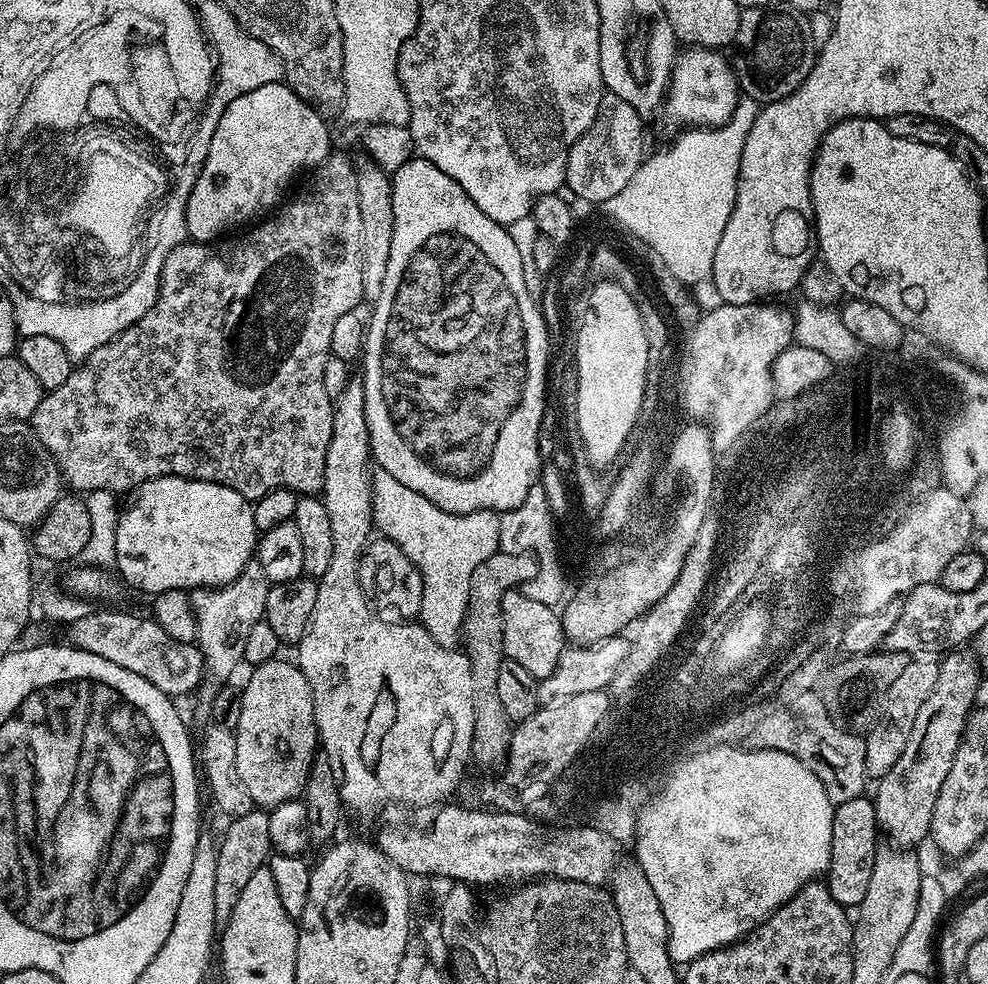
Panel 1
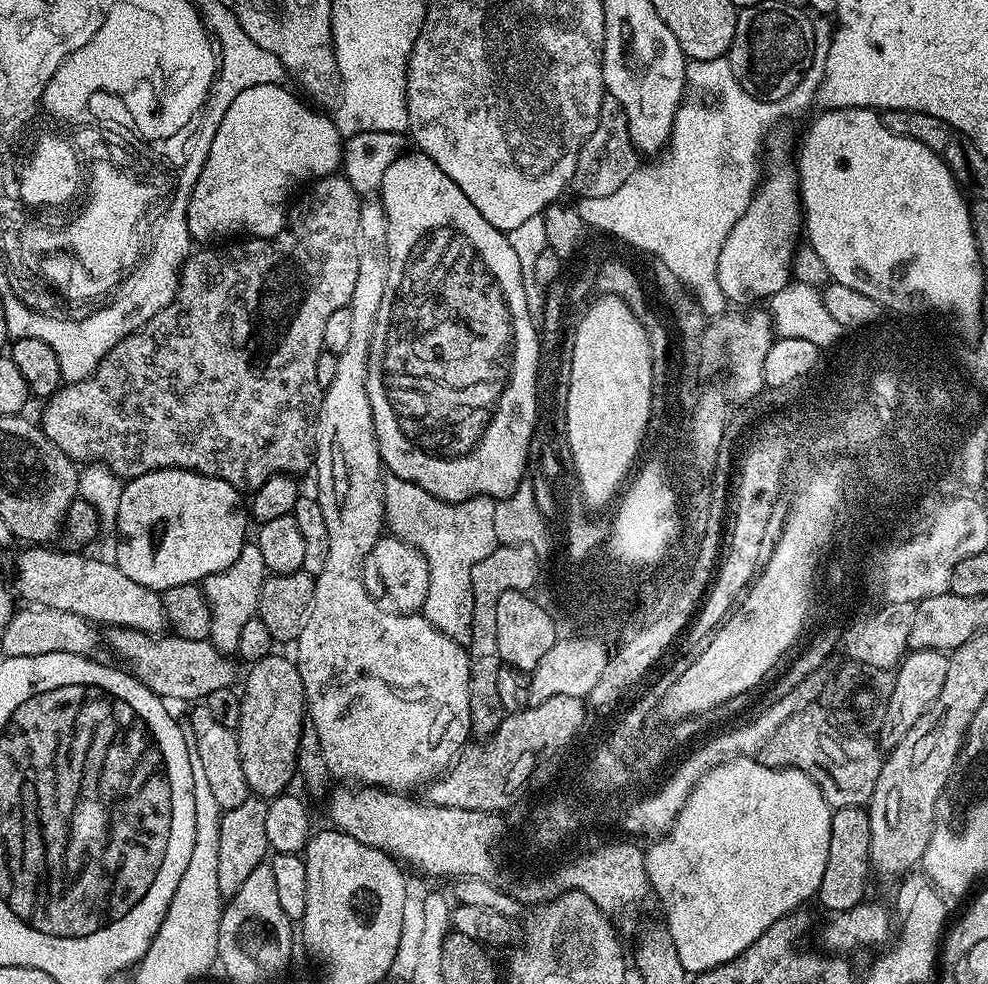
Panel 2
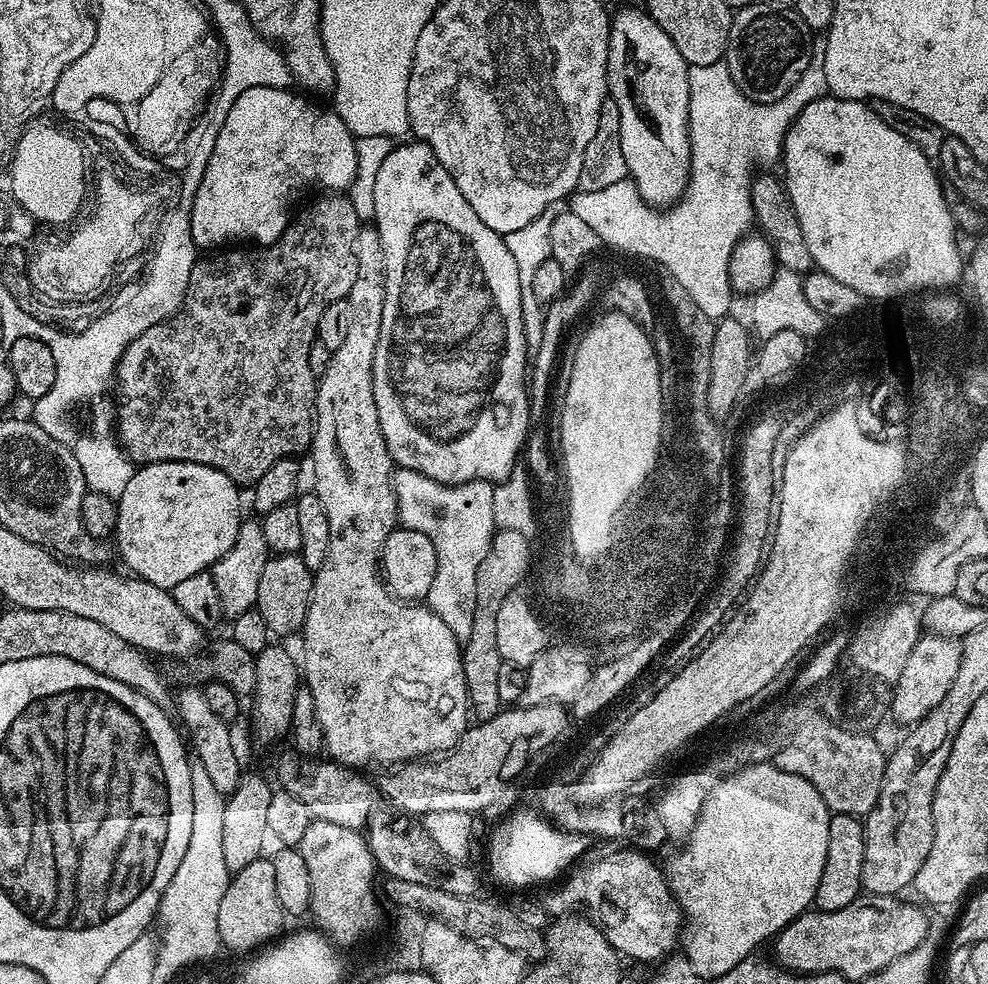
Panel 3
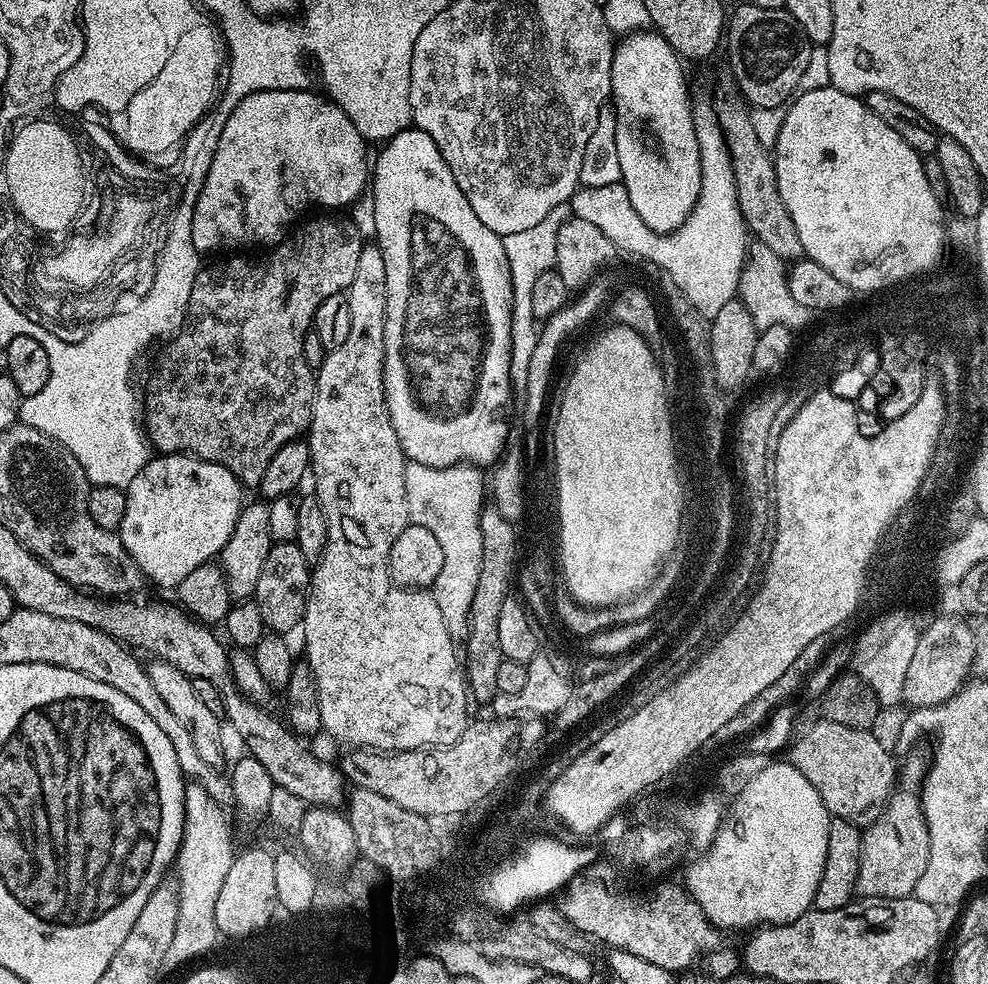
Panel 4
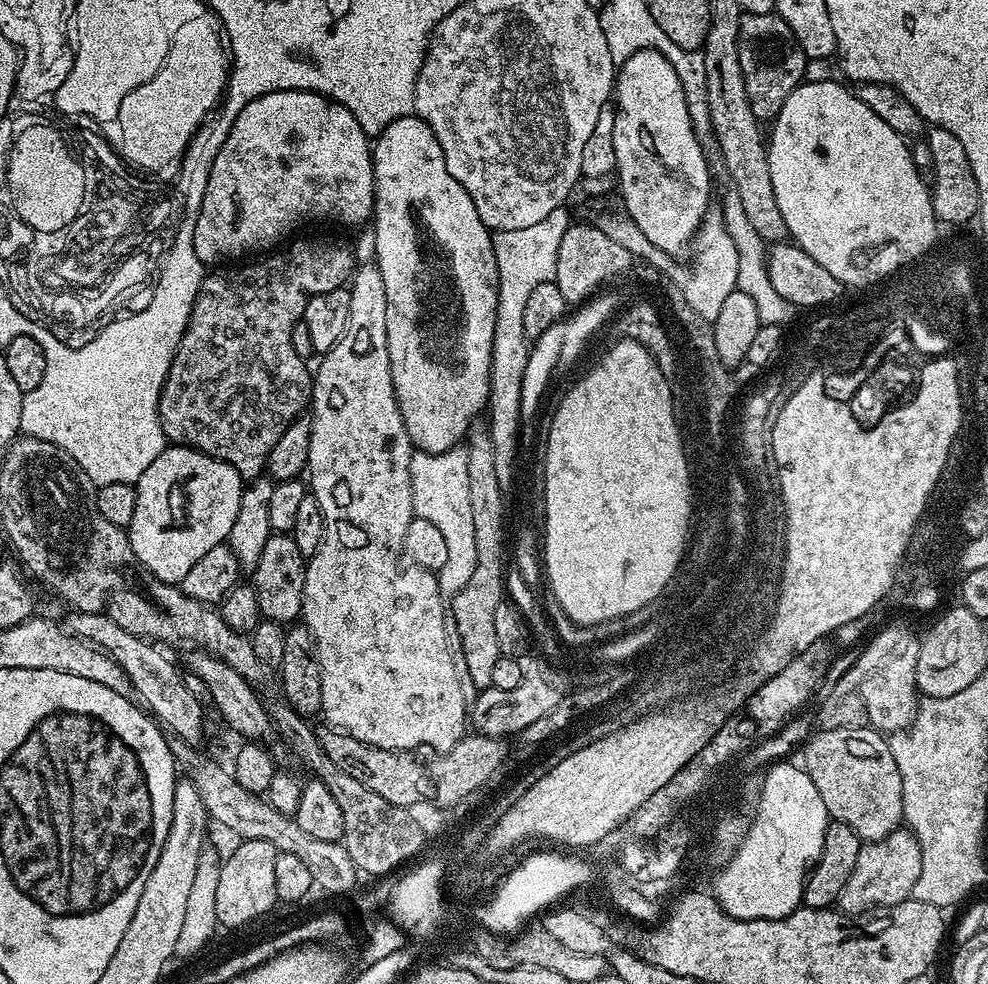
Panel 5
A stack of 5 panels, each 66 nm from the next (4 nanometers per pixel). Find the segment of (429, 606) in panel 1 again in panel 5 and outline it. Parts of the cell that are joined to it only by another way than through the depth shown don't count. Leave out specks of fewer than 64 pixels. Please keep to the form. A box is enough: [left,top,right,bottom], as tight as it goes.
[410,446,477,596]

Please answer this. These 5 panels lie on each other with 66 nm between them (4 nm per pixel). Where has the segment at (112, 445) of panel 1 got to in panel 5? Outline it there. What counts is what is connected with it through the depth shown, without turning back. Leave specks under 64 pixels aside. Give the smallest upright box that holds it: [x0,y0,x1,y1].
[160,240,354,482]

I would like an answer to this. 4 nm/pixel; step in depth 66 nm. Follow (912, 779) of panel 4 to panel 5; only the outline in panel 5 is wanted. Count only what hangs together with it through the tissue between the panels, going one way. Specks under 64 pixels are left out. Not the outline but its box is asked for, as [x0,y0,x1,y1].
[838,826,922,916]

